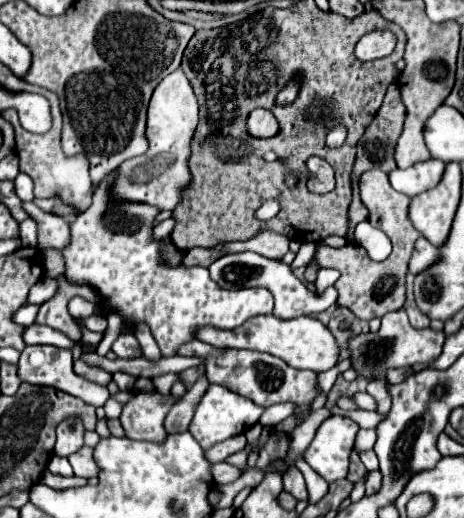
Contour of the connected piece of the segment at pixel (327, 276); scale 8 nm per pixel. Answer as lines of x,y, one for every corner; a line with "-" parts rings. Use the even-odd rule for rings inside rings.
320,269
318,277
316,277
316,291
322,293
326,287
334,285
338,277
340,277
340,273
336,269

